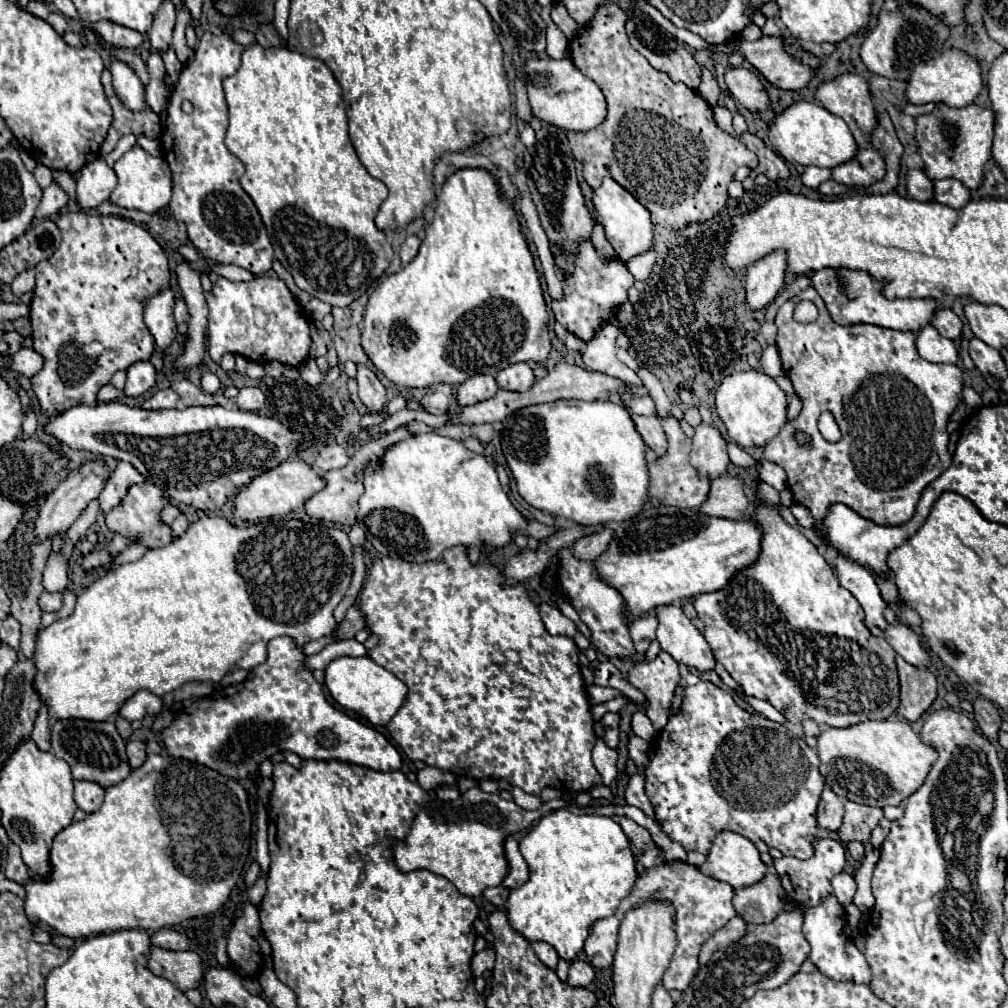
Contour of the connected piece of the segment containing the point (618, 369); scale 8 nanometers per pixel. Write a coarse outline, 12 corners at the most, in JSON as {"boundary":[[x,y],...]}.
{"boundary":[[603,325],[587,343],[583,361],[591,371],[617,375],[629,385],[643,381],[615,355],[619,329]]}

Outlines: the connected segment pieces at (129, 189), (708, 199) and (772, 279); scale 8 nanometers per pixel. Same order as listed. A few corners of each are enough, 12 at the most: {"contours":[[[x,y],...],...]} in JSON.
{"contours":[[[135,145],[115,163],[111,203],[157,213],[171,173]],[[627,13],[569,39],[607,99],[569,131],[591,189],[613,177],[653,223],[727,203],[741,165],[709,103],[637,53]],[[785,253],[747,271],[745,305],[765,309],[785,285]]]}

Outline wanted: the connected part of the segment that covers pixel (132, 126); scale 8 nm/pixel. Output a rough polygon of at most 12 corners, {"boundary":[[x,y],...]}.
{"boundary":[[109,69],[101,73],[115,121],[101,147],[109,153],[127,133],[157,139],[161,119],[153,109],[125,109],[111,85]]}

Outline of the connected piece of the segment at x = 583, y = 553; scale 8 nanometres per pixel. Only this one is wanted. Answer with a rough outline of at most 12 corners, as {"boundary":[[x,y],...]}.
{"boundary":[[613,531],[577,539],[573,557],[593,561],[607,549]]}

